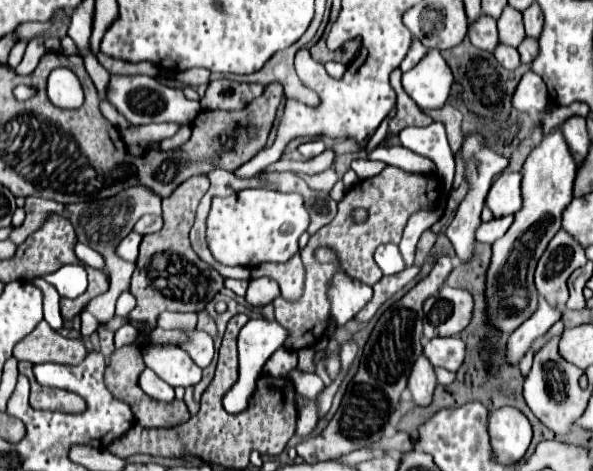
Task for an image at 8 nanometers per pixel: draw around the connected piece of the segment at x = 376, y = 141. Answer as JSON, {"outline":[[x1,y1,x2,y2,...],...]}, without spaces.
{"outline":[[394,107,389,115,383,120,381,125,378,127,377,131,373,134,372,138,368,141,366,146,366,152,370,153,373,151,377,146,379,146,388,134,388,124,389,121,395,116,396,108]]}

